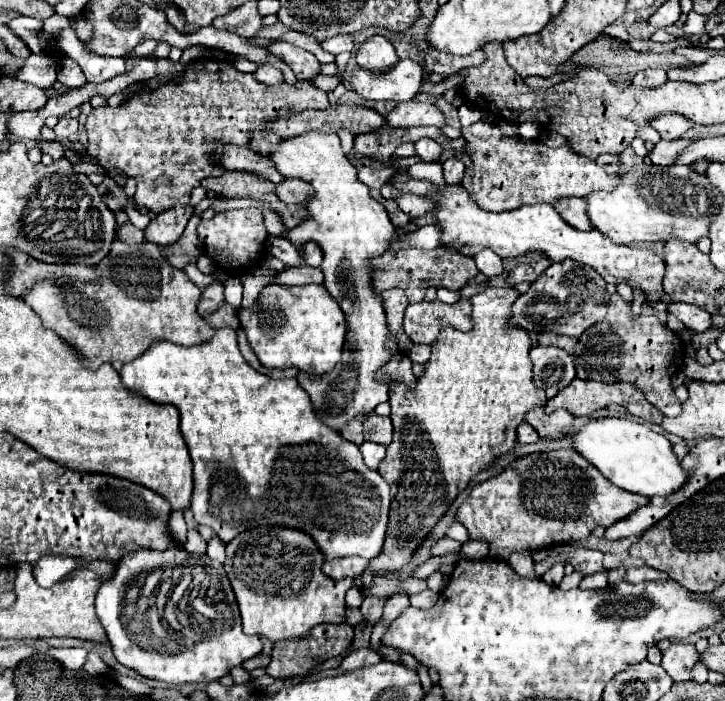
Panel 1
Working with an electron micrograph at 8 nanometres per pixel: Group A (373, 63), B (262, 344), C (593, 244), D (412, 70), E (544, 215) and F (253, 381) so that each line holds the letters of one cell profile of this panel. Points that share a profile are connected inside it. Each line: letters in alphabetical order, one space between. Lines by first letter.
A
B
C E
D
F

